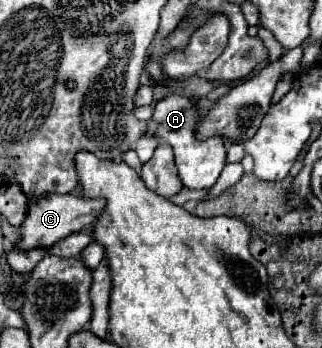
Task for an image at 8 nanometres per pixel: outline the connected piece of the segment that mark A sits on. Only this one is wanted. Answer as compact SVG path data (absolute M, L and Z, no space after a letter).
M168 94L154 104L154 116L144 138L154 138L156 142L166 142L174 150L174 160L178 176L186 188L212 188L226 166L226 148L222 136L214 134L208 140L200 140L196 128L204 118L204 110L198 98L188 98L184 94Z

